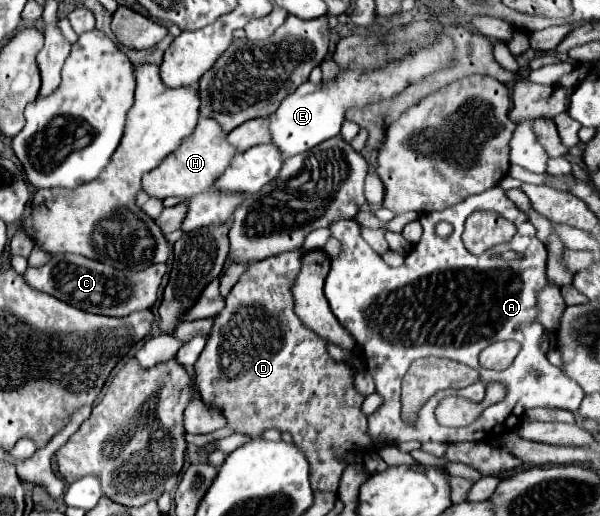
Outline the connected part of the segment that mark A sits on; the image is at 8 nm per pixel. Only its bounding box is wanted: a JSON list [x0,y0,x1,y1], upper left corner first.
[324,185,584,447]

